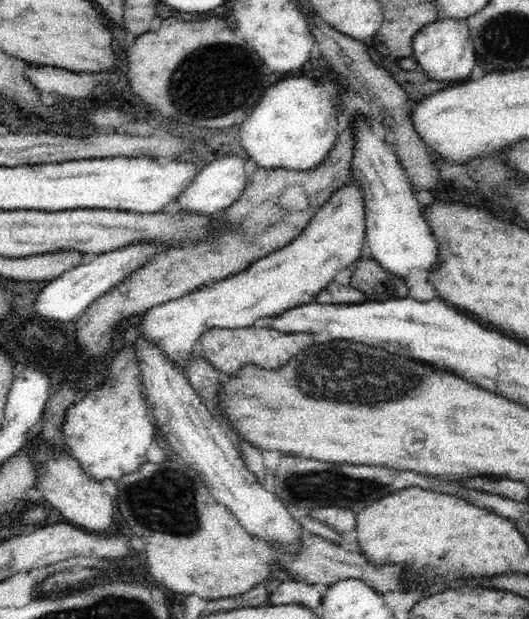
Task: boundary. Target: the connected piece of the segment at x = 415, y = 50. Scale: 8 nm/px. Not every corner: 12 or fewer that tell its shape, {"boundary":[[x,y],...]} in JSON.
{"boundary":[[465,20],[433,21],[412,42],[433,80],[467,80],[475,48]]}

